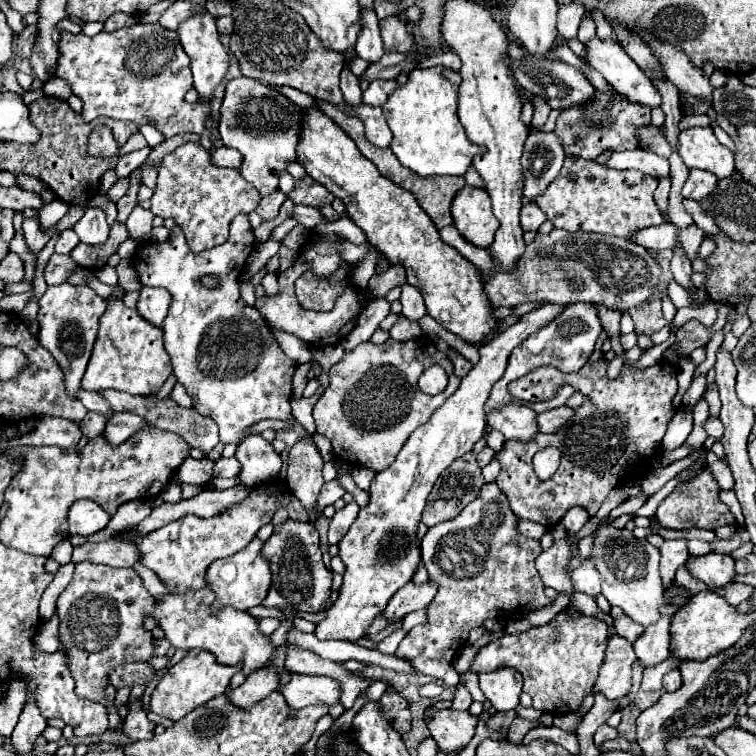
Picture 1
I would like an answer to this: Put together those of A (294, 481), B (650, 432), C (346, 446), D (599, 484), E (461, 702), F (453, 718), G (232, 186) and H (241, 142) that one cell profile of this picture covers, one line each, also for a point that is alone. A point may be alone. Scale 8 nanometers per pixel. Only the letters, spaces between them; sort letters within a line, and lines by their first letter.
A
B D
C
E
F
G
H

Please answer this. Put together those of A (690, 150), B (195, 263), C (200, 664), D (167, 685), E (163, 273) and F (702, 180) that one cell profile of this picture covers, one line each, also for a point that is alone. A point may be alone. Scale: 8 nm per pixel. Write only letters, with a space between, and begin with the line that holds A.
A
B E
C D
F

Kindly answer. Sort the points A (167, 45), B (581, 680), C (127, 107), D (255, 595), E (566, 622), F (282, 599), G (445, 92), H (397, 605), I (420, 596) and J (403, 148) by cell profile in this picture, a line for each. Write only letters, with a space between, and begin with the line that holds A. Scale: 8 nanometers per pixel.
A C
B E
D
F
G J
H I

